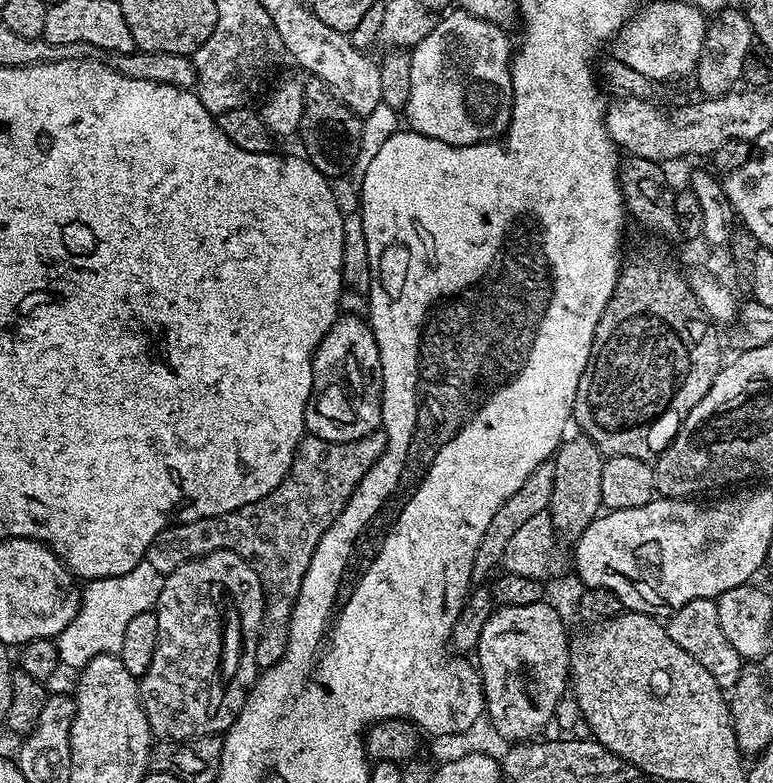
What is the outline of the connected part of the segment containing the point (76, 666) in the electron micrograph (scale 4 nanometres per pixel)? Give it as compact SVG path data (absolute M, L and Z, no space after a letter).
M145 558L138 566L134 566L134 570L126 570L126 574L87 581L80 593L78 614L74 614L70 626L66 626L66 630L55 637L61 665L65 669L79 670L99 656L117 655L122 650L122 633L131 619L155 609L162 594L164 578L165 573L154 570L154 566L150 566Z

